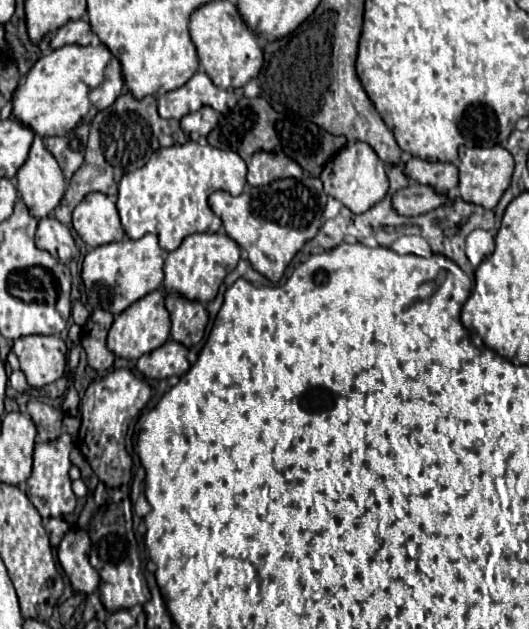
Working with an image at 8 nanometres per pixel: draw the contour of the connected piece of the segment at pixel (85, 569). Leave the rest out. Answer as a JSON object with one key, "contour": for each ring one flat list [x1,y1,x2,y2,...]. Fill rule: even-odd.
{"contour":[[70,529,58,545,58,561,76,593,90,595,98,589,100,577,88,561,90,537,84,529]]}

